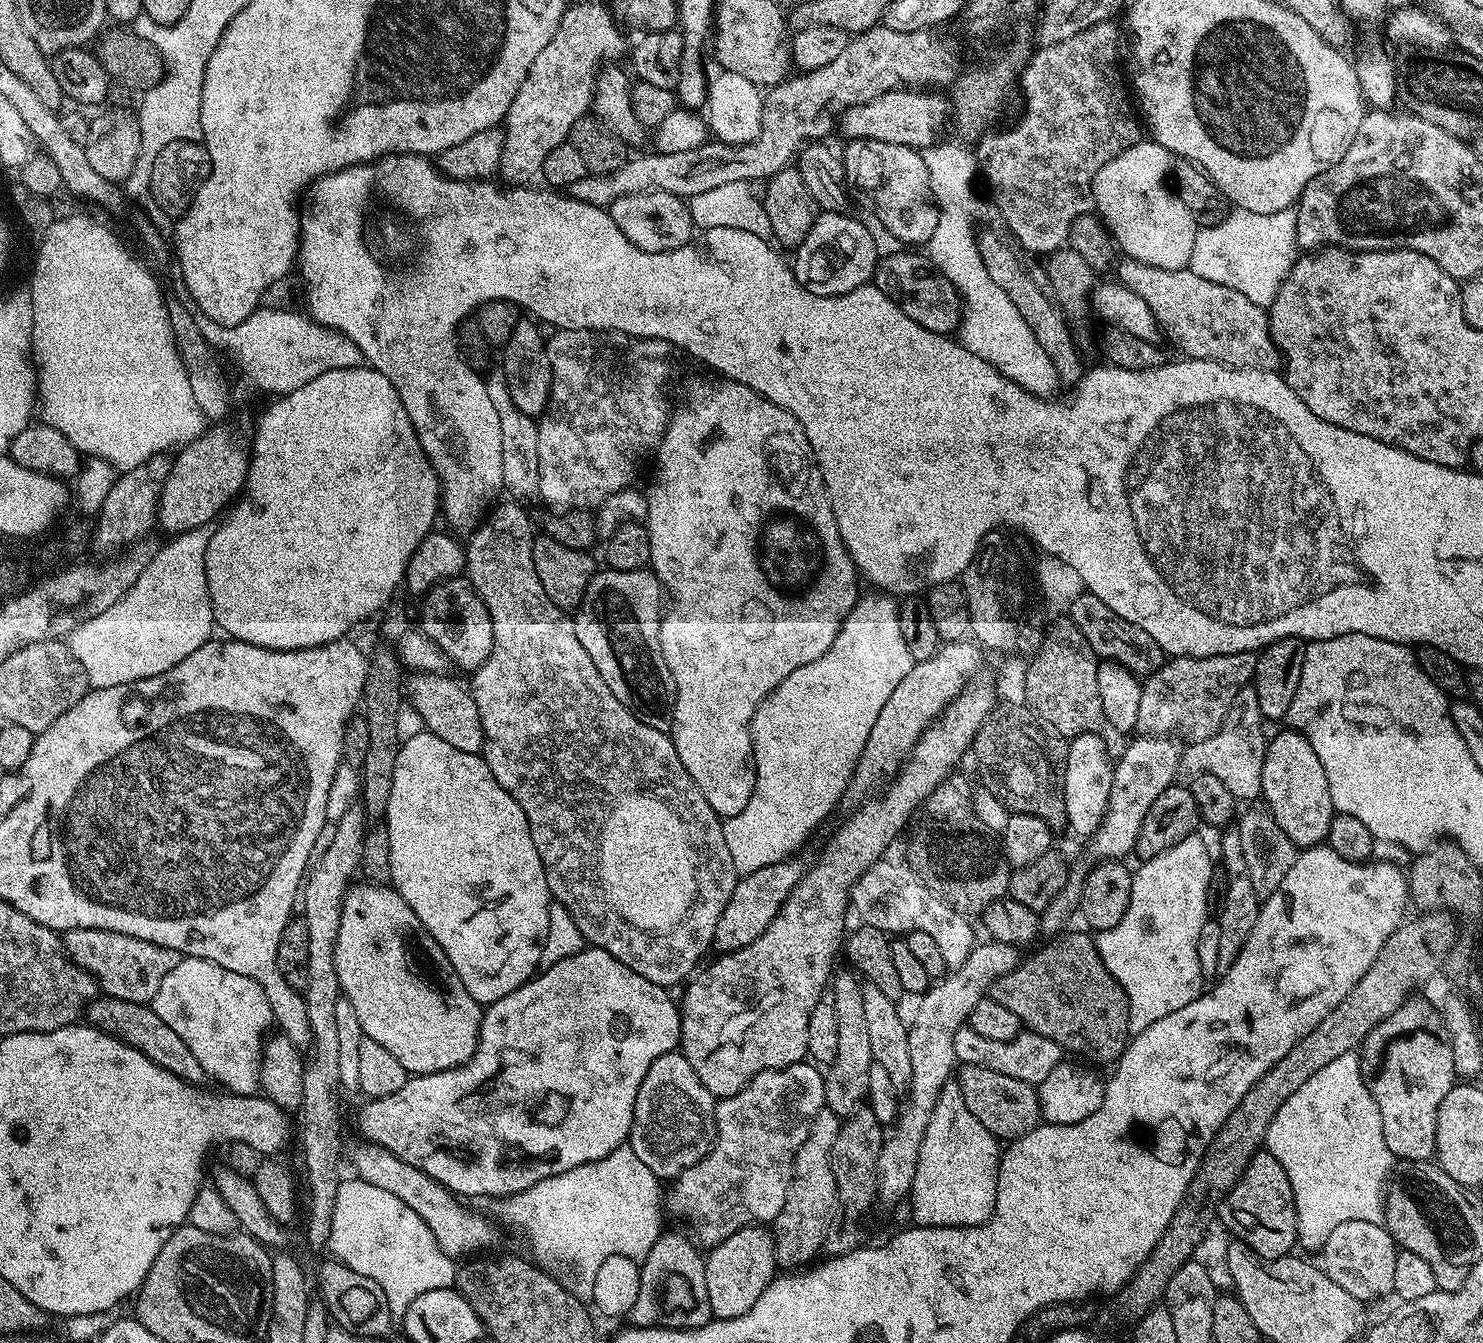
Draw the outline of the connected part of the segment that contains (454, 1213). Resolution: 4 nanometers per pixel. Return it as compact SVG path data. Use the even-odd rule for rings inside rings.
M360 1142L352 1152L352 1168L356 1171L353 1173L370 1186L378 1186L378 1190L386 1190L386 1194L394 1194L396 1198L406 1202L422 1218L422 1222L426 1222L440 1247L449 1254L476 1252L479 1248L486 1247L496 1236L496 1228L490 1221L463 1208L460 1205L463 1203L453 1193L437 1184L421 1168L402 1162L393 1152L381 1148L375 1142Z

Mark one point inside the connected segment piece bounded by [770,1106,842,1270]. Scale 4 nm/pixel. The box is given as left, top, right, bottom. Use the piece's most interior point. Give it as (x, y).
(798, 1232)

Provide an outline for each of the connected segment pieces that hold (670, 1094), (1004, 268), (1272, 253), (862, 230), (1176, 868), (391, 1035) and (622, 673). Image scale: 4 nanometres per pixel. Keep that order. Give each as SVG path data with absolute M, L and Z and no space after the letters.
M667 1052L658 1058L646 1070L646 1078L642 1078L642 1086L638 1090L638 1098L634 1102L634 1114L632 1115L632 1131L630 1133L630 1146L646 1166L657 1178L675 1178L682 1170L694 1166L703 1156L706 1156L712 1148L712 1141L716 1131L716 1106L717 1101L702 1086L698 1074L686 1062L683 1052Z
M980 232L978 243L980 245L980 257L986 266L986 274L1008 295L1010 302L1018 306L1018 314L1026 318L1034 338L1038 338L1038 346L1046 350L1050 362L1054 362L1056 379L1061 385L1075 386L1080 383L1086 371L1086 365L1080 361L1080 352L1076 349L1078 340L1073 329L1066 321L1064 312L1056 300L1046 291L1045 285L1036 281L1032 268L1023 260L1021 249L1011 239L1003 240L996 232Z
M1291 207L1274 213L1251 212L1245 208L1232 210L1225 220L1199 229L1194 238L1191 270L1210 282L1230 286L1238 294L1246 294L1259 308L1271 309L1282 282L1298 256L1296 233L1298 216Z
M821 211L816 217L810 234L794 250L796 280L811 287L820 296L841 296L869 283L876 270L878 251L868 228L843 211Z
M1193 834L1182 838L1182 842L1178 842L1178 846L1170 846L1170 850L1166 850L1162 854L1158 854L1154 858L1143 861L1139 866L1140 869L1135 869L1132 872L1132 901L1126 910L1126 914L1122 918L1122 922L1118 922L1118 926L1114 926L1110 930L1099 933L1095 937L1096 949L1100 951L1102 962L1106 966L1106 970L1110 970L1110 974L1115 980L1120 983L1122 990L1128 999L1128 1031L1135 1034L1146 1030L1154 1022L1158 1022L1158 1018L1166 1018L1166 1014L1174 1014L1174 1010L1182 1010L1182 1006L1190 1006L1190 1002L1194 1002L1202 995L1202 987L1200 983L1206 980L1203 972L1200 970L1198 962L1198 942L1202 934L1202 926L1206 917L1209 915L1210 909L1207 906L1207 888L1211 882L1211 872L1214 865L1214 856L1208 853L1208 848L1204 845L1204 840L1200 834Z
M353 883L344 893L338 938L334 946L334 966L338 970L340 991L348 997L358 1014L361 1033L384 1046L408 1074L445 1072L472 1057L480 1037L482 1005L462 986L450 958L429 934L426 926L410 910L395 887L383 883Z
M600 570L589 582L574 619L582 650L590 654L590 662L598 666L602 682L610 686L614 698L655 728L667 729L674 685L660 658L660 596L662 600L662 585L651 570Z

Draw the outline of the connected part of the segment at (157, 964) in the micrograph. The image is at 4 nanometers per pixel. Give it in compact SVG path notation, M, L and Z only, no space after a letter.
M69 928L63 933L62 943L69 958L89 972L107 995L139 1004L151 1002L166 974L170 974L182 958L173 948L101 928Z

